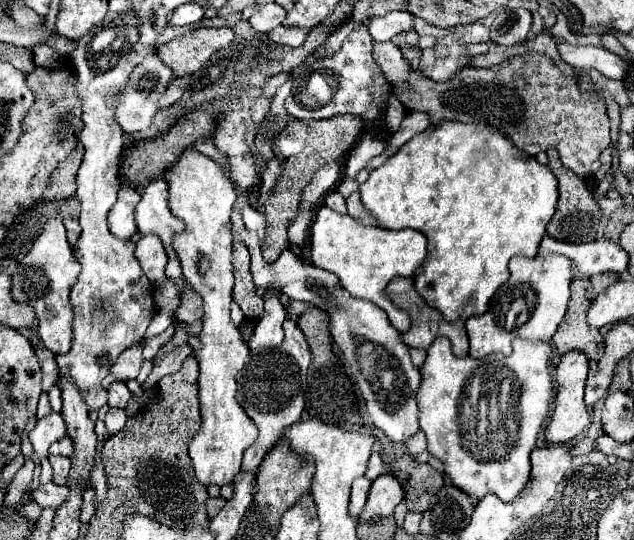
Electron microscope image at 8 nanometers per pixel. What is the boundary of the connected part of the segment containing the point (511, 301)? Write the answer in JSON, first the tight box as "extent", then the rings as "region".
{"extent":[465,254,571,358],"region":[[[547,254],[543,258],[515,256],[511,258],[509,272],[509,280],[491,298],[489,310],[465,322],[465,330],[469,336],[469,354],[473,358],[483,358],[493,352],[503,352],[505,356],[509,356],[513,338],[549,342],[565,316],[571,282],[569,258],[563,258],[559,254]]]}

